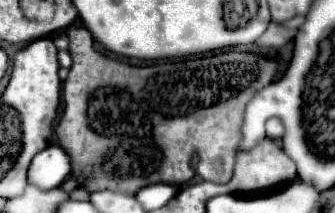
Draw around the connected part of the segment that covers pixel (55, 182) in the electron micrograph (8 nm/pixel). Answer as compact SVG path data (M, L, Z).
M50 145L40 151L28 169L28 181L40 189L54 189L70 175L70 155L60 145Z

